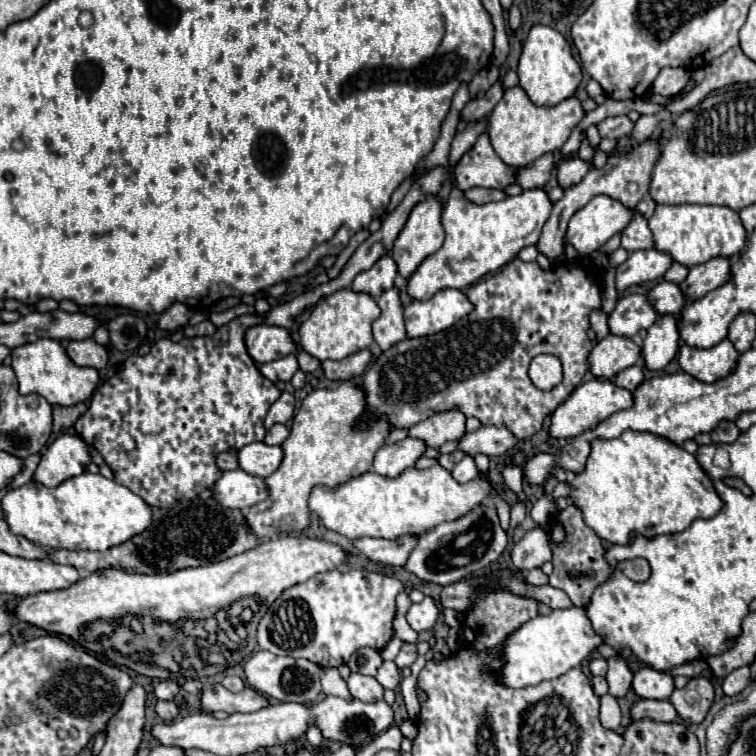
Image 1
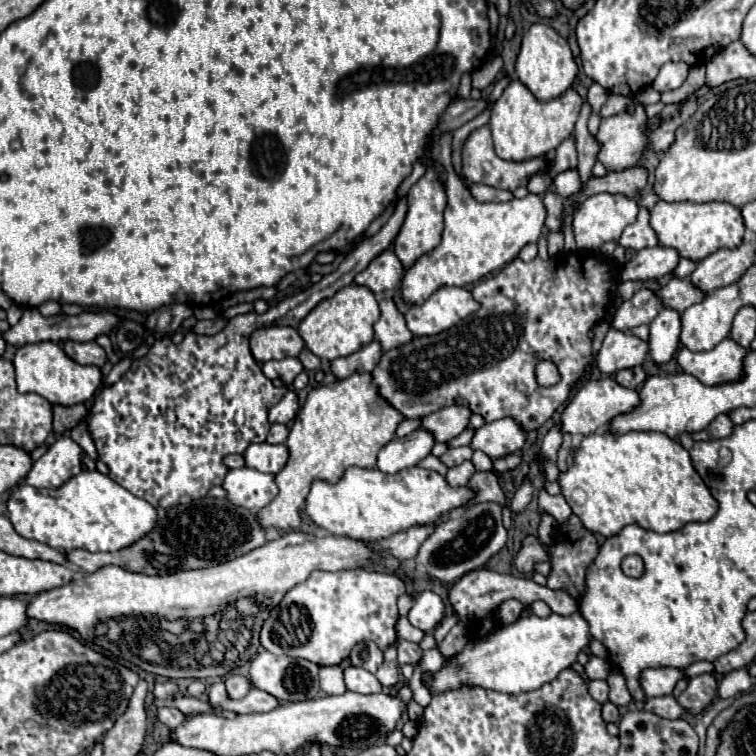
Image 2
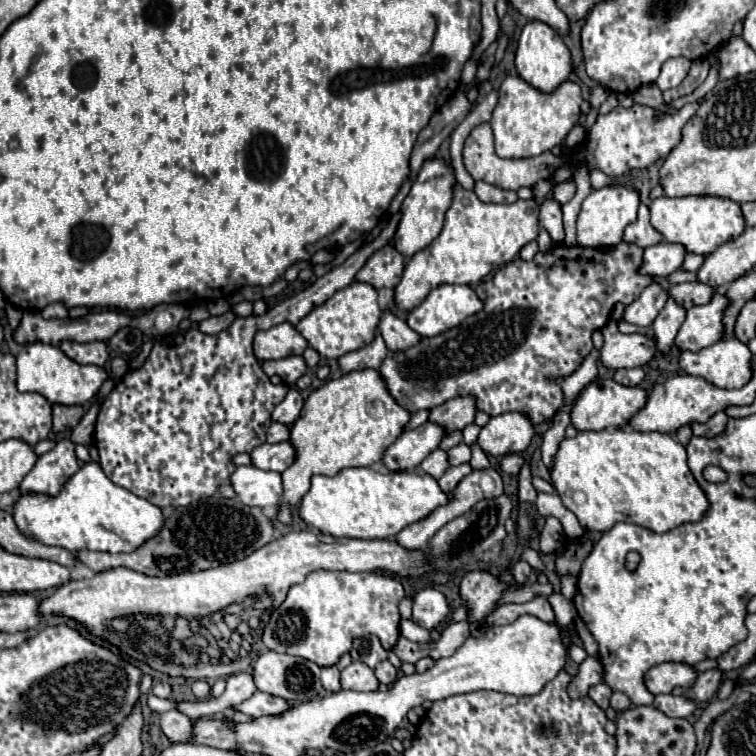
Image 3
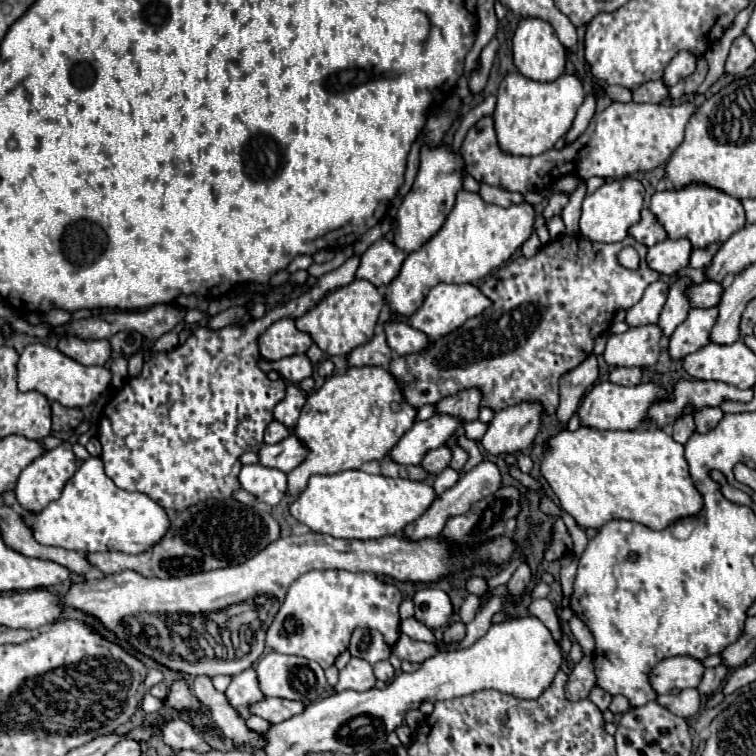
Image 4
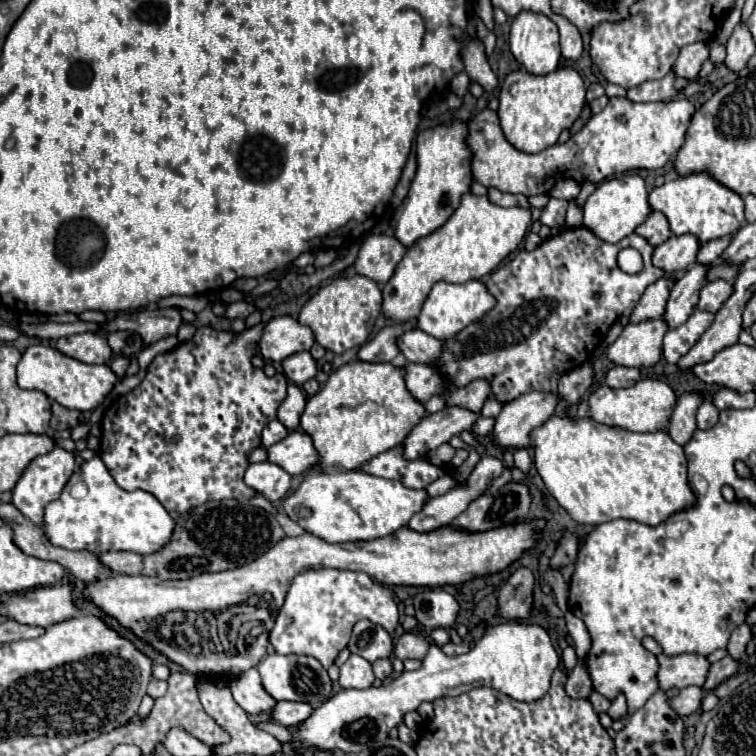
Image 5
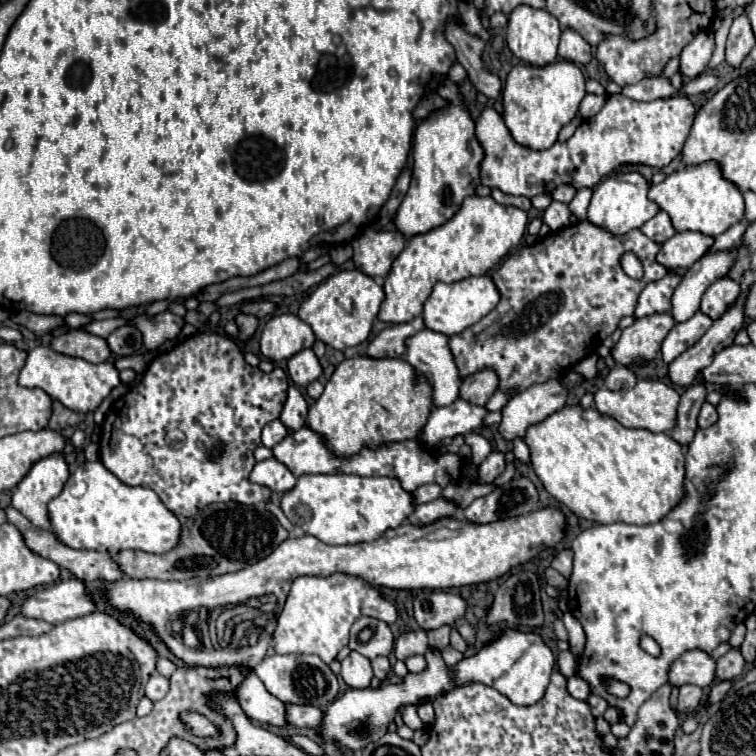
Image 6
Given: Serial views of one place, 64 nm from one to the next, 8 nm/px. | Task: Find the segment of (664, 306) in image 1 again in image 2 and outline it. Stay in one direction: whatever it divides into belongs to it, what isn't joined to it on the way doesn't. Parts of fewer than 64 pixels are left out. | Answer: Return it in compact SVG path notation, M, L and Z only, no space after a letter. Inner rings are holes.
M670 280L666 286L662 286L658 290L658 296L662 298L664 306L674 308L678 312L684 312L686 308L690 308L692 304L702 302L702 298L706 296L702 290L698 290L698 286L694 286L690 280Z

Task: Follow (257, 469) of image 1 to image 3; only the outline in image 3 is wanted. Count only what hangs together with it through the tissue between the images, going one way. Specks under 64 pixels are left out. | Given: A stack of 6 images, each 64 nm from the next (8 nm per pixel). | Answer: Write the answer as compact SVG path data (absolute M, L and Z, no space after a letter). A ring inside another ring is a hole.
M278 442L278 444L262 444L252 450L252 464L262 470L284 472L296 458L296 450L292 442Z

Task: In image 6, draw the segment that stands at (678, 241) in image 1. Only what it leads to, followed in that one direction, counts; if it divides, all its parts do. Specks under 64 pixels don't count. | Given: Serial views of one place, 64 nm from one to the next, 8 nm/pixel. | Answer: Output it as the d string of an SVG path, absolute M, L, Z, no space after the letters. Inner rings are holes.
M702 162L696 166L686 166L682 170L674 170L660 184L654 184L648 192L648 198L654 200L668 216L678 232L696 230L706 236L718 236L728 230L734 222L744 218L744 198L734 182L722 176L722 168L718 162Z

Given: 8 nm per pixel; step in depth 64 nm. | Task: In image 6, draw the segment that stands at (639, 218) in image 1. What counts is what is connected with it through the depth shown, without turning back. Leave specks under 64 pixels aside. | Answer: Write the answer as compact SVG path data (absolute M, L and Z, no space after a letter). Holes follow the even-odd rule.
M660 210L650 222L646 222L642 228L640 228L648 238L652 238L654 242L666 242L668 238L672 238L674 234L676 234L676 230L674 230L674 226L672 226L672 222L670 222L670 216L664 212L664 210Z

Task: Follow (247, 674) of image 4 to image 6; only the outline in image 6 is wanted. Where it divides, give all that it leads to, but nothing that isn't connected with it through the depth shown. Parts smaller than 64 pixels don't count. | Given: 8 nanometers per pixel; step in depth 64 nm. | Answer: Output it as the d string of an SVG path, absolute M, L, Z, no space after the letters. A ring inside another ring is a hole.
M254 670L242 682L240 690L236 692L236 700L240 702L242 710L252 720L258 720L258 722L270 724L270 726L278 726L278 728L288 726L288 722L286 722L286 704L280 702L278 698L274 698L266 690L266 686L254 674Z

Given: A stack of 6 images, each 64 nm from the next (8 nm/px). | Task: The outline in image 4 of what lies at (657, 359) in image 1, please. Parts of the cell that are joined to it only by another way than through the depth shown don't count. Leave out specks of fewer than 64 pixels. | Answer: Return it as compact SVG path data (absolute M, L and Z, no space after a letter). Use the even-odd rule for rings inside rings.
M682 276L678 278L672 286L670 286L670 294L668 294L668 300L664 304L664 310L660 314L660 320L658 320L658 326L662 328L664 332L664 338L670 338L672 332L686 320L686 314L690 310L690 304L688 304L688 298L686 298L686 290L692 286L694 282L688 278L688 276Z

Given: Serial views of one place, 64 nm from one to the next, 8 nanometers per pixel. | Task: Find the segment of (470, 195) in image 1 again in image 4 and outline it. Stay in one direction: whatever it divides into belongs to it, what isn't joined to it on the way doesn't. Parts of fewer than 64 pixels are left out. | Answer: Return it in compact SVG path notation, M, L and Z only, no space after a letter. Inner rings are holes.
M488 184L480 186L480 196L482 196L482 200L486 200L490 204L504 206L504 208L508 208L512 204L522 204L524 202L522 194L508 192L508 190L502 190L502 188L496 188L496 186L488 186Z

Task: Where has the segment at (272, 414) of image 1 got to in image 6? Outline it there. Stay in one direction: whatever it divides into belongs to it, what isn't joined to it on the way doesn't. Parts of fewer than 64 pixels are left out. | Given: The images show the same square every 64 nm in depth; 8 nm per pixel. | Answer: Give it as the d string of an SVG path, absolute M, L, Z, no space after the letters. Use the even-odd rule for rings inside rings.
M290 386L288 400L280 414L280 422L288 430L300 430L302 426L306 426L306 414L308 414L308 402L304 400L304 396L296 386Z

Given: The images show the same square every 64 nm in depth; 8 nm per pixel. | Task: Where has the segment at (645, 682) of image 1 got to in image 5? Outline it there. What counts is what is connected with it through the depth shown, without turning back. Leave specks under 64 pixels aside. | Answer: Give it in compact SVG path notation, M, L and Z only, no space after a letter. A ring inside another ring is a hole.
M660 650L656 652L660 670L658 680L660 688L686 688L686 686L704 686L706 674L710 670L710 662L702 654L680 654L674 658L664 656Z

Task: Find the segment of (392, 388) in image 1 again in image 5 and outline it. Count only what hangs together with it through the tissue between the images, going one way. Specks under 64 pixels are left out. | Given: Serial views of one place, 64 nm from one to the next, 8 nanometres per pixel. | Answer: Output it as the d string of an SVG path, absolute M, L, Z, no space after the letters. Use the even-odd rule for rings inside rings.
M586 226L564 228L560 230L560 234L542 240L532 252L520 250L516 256L512 256L506 264L498 266L486 278L486 286L498 298L498 306L494 306L484 318L480 318L478 322L472 322L456 336L444 340L444 352L440 358L442 372L426 364L408 362L404 366L408 390L412 392L416 400L426 402L434 394L442 392L444 382L450 388L458 388L458 386L466 386L468 382L476 378L486 378L492 388L490 398L496 398L500 402L510 402L518 398L520 394L526 394L532 390L556 392L556 386L562 374L566 374L578 364L584 364L590 352L596 348L596 344L602 342L602 332L608 332L620 316L630 316L634 306L638 304L638 298L642 296L642 290L646 290L648 284L656 282L658 278L666 274L664 270L658 270L652 264L652 252L654 252L654 246L650 246L646 238L638 236L636 232L626 236L618 244L608 244L608 242L602 242L592 230L586 230ZM628 246L636 248L644 258L644 270L634 276L622 272L616 264L618 252Z

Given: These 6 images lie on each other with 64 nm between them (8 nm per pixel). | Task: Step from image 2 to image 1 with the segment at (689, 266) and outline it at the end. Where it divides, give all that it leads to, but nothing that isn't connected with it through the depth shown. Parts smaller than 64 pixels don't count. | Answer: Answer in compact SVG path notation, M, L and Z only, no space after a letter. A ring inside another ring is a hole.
M674 262L674 264L670 266L670 270L666 272L664 280L680 284L680 282L684 282L684 280L686 280L686 274L688 274L688 266L678 266L678 262Z

